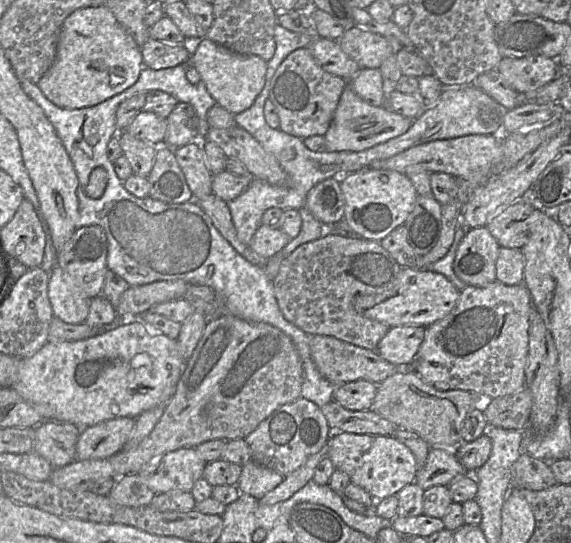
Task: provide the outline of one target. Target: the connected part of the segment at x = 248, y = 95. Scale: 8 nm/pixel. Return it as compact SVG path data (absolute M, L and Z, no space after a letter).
M207 37L202 38L191 56L191 64L199 72L216 103L234 115L248 109L265 85L267 61L257 55L237 53Z

